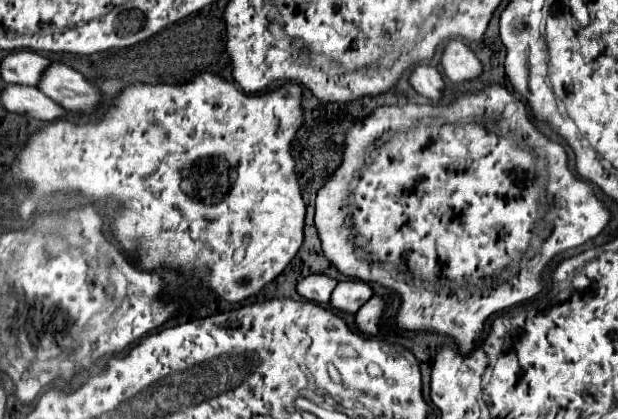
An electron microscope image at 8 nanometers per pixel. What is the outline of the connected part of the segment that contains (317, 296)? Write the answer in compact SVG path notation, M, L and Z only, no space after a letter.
M313 274L313 276L303 278L297 284L297 292L305 300L311 300L315 304L325 306L325 304L329 304L329 296L331 296L335 286L337 286L337 280L333 280L329 276L323 276L323 274Z

